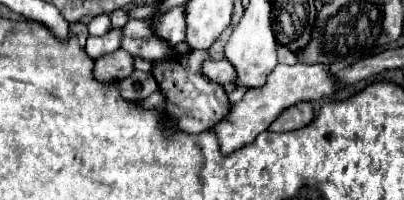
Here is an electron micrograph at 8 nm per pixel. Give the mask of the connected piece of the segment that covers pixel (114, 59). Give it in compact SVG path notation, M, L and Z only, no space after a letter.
M116 50L96 58L94 62L94 78L98 82L112 82L116 78L126 78L134 70L132 56L124 50Z

